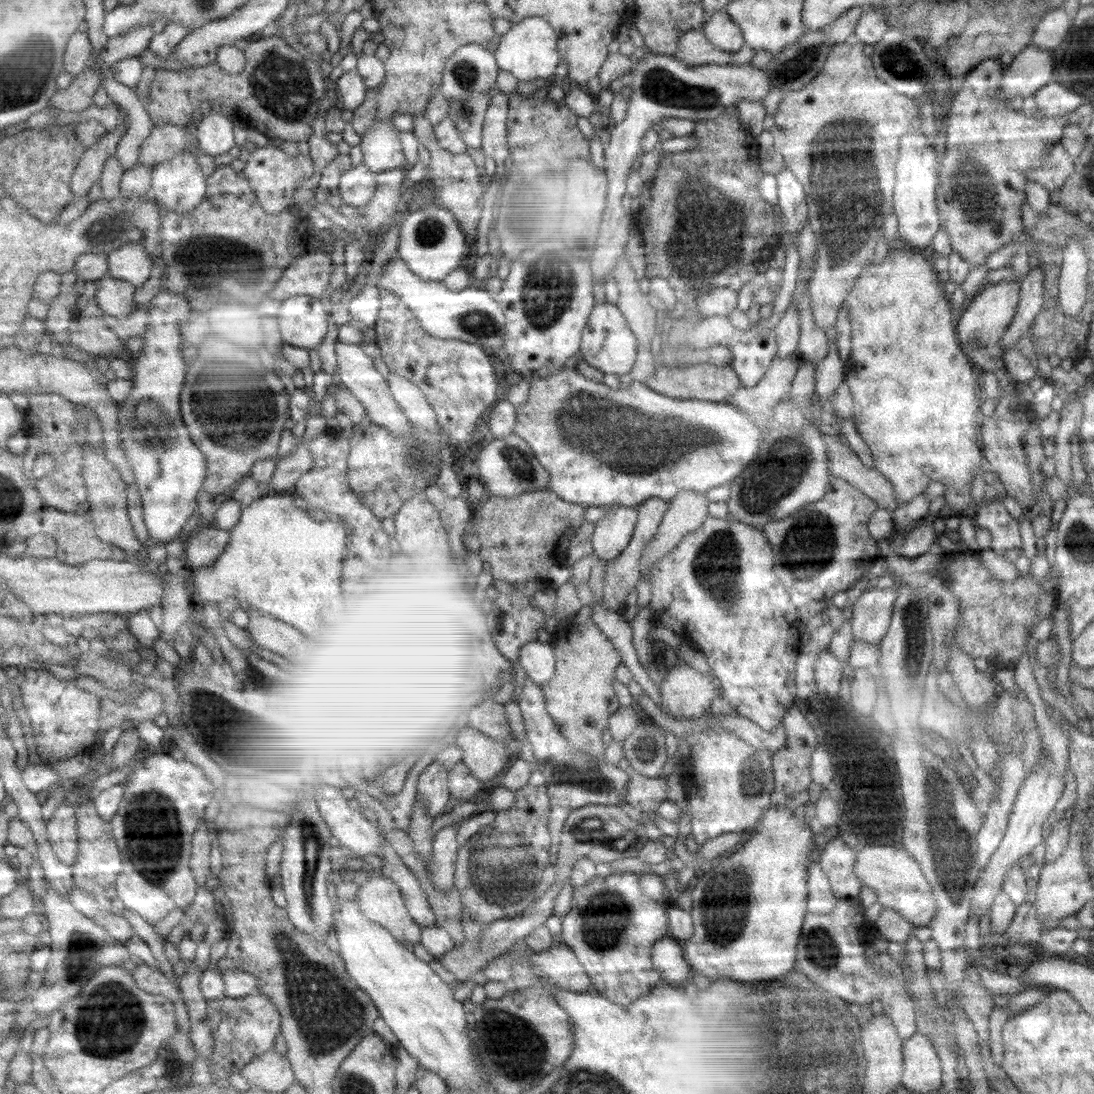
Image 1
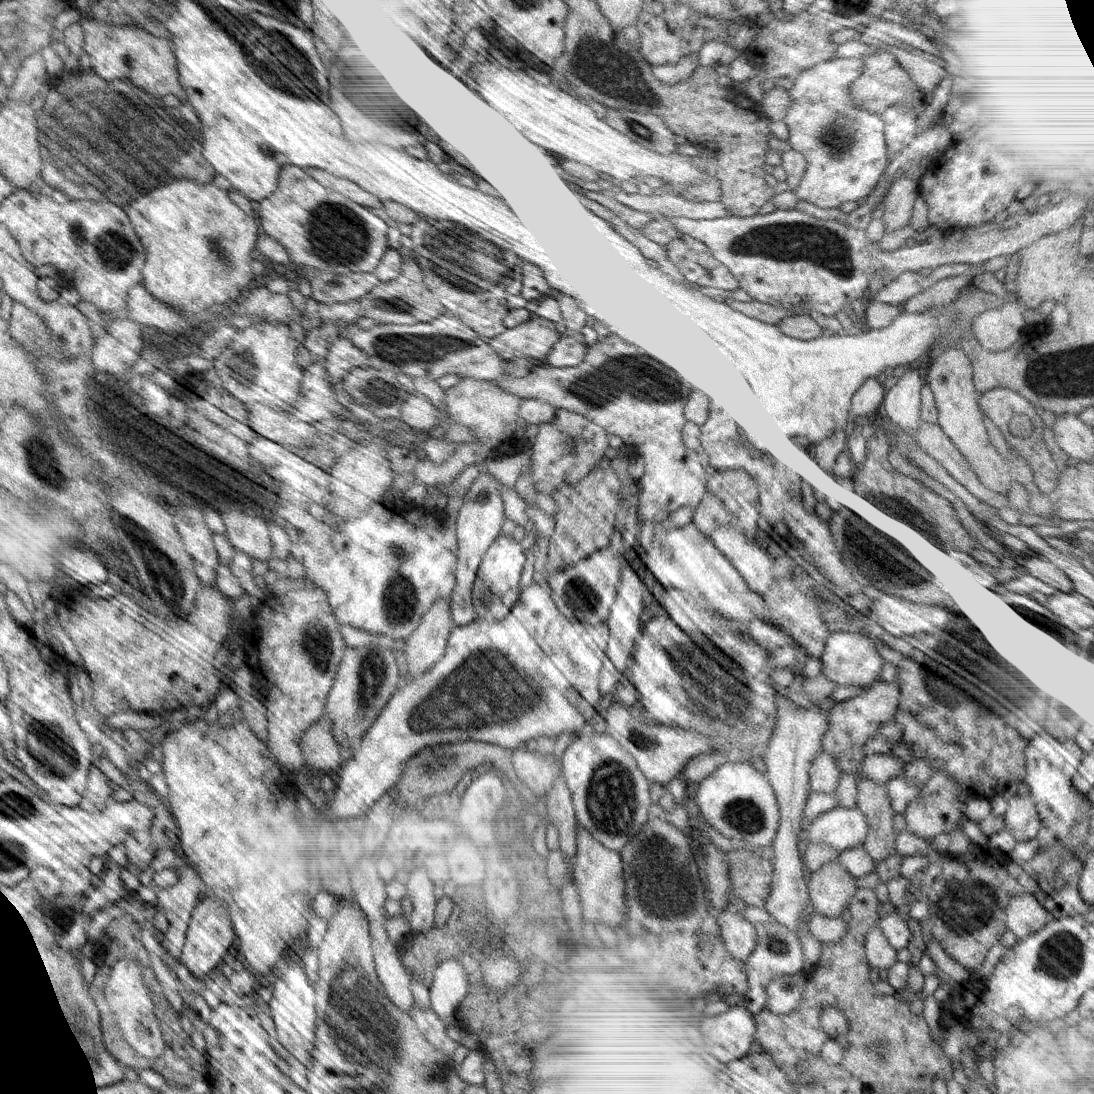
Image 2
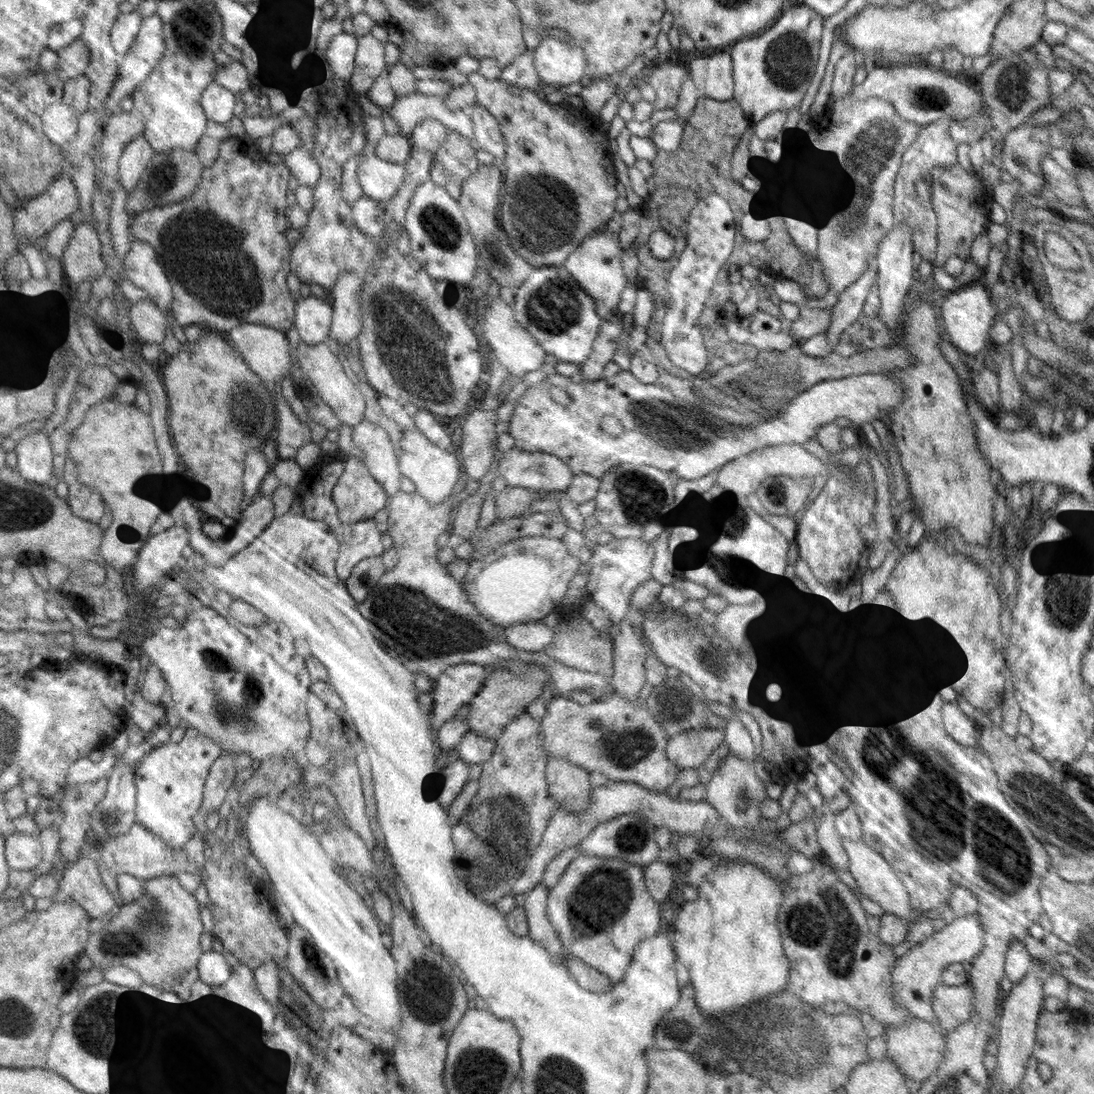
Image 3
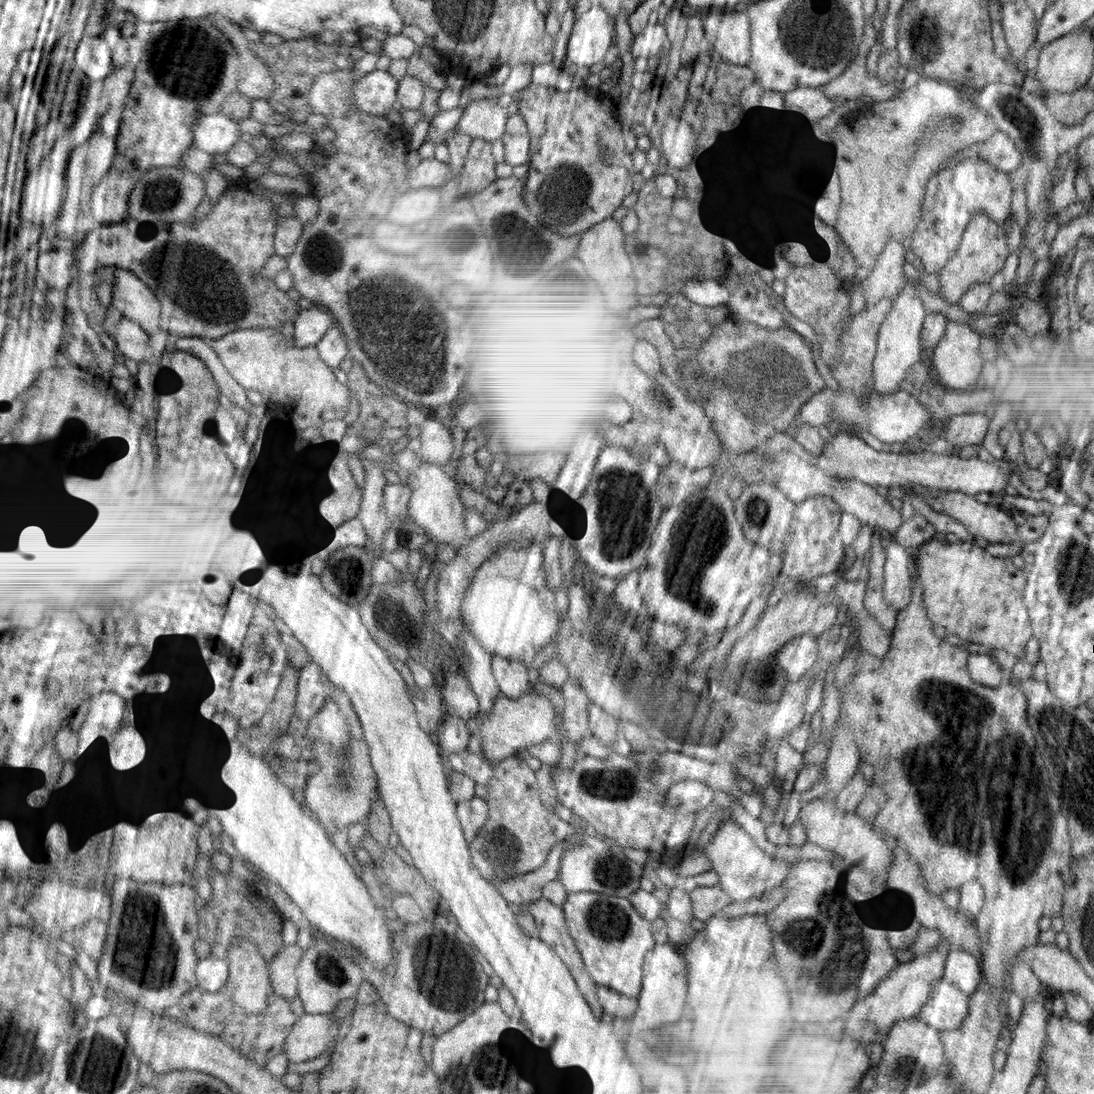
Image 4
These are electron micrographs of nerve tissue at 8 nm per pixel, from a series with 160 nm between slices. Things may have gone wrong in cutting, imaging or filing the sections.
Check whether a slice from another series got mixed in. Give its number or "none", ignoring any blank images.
none

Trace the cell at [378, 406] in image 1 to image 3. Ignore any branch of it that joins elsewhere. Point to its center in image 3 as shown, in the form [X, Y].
[437, 469]

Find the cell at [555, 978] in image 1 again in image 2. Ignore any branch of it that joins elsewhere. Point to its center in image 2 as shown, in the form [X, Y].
[356, 195]

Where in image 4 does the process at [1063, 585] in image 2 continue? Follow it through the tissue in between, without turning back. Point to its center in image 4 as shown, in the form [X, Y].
[136, 345]

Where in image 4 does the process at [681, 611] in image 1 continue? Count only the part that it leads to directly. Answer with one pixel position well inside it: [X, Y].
[697, 565]

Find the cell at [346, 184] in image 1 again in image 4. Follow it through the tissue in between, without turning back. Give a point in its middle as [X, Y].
[414, 207]

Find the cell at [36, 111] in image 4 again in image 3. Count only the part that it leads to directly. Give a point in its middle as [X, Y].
[73, 62]

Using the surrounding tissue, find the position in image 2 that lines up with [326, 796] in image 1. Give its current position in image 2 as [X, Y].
[687, 226]

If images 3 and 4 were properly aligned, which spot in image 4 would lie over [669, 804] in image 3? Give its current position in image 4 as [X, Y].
[654, 854]

